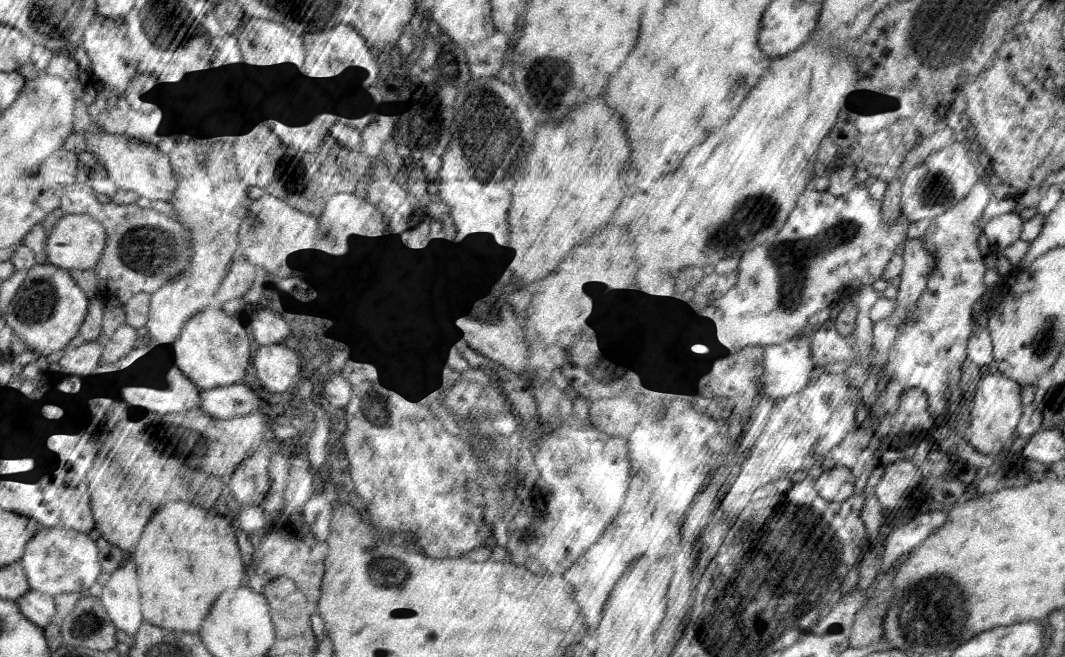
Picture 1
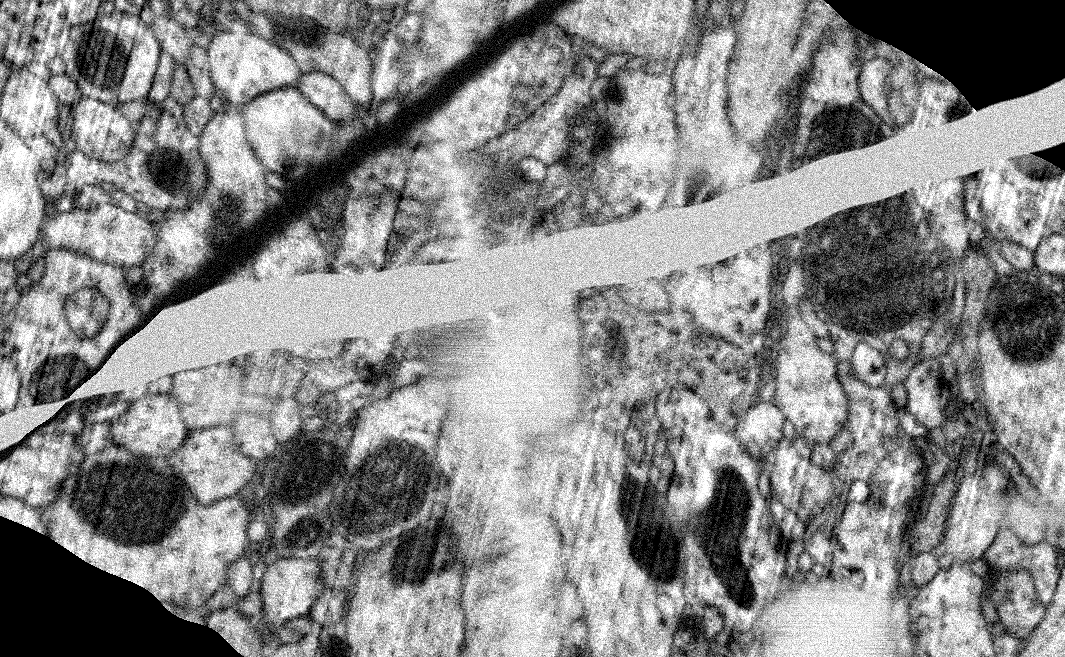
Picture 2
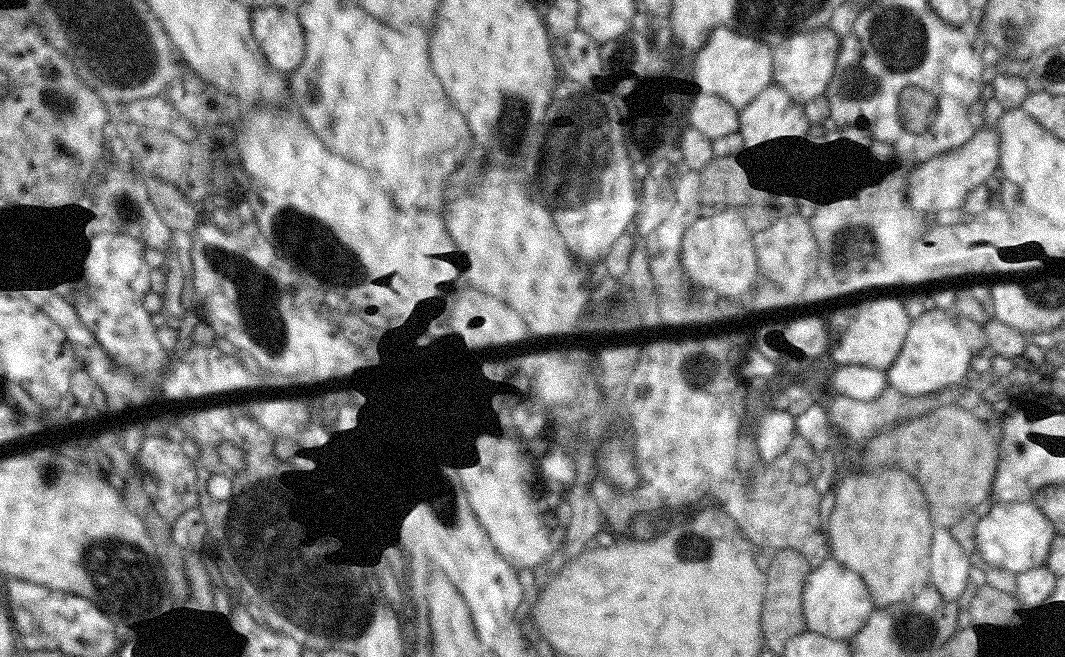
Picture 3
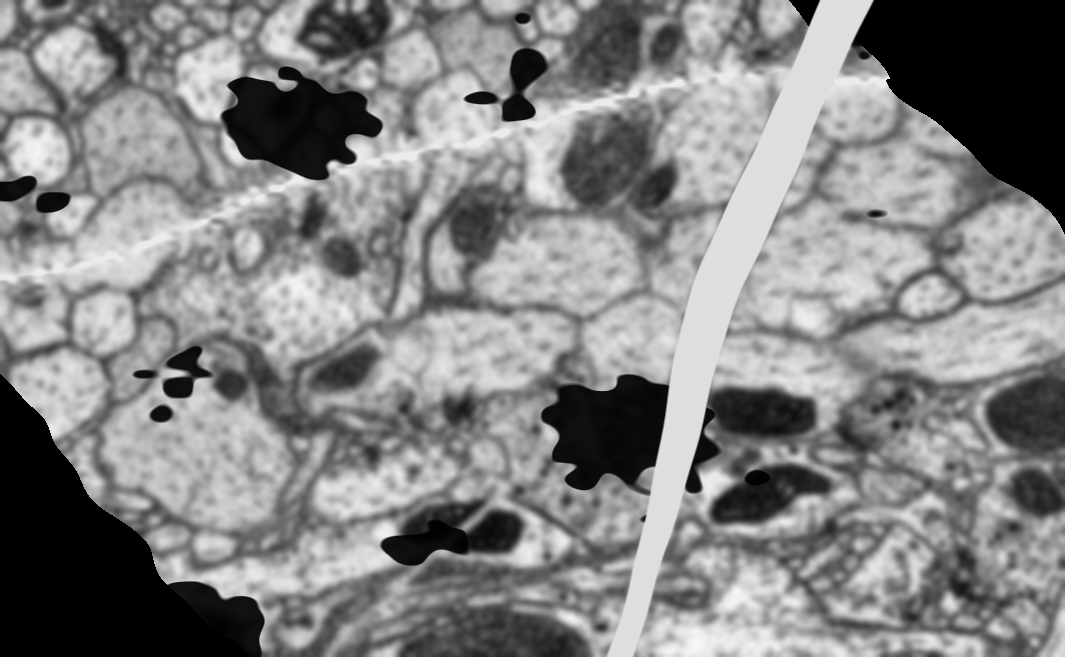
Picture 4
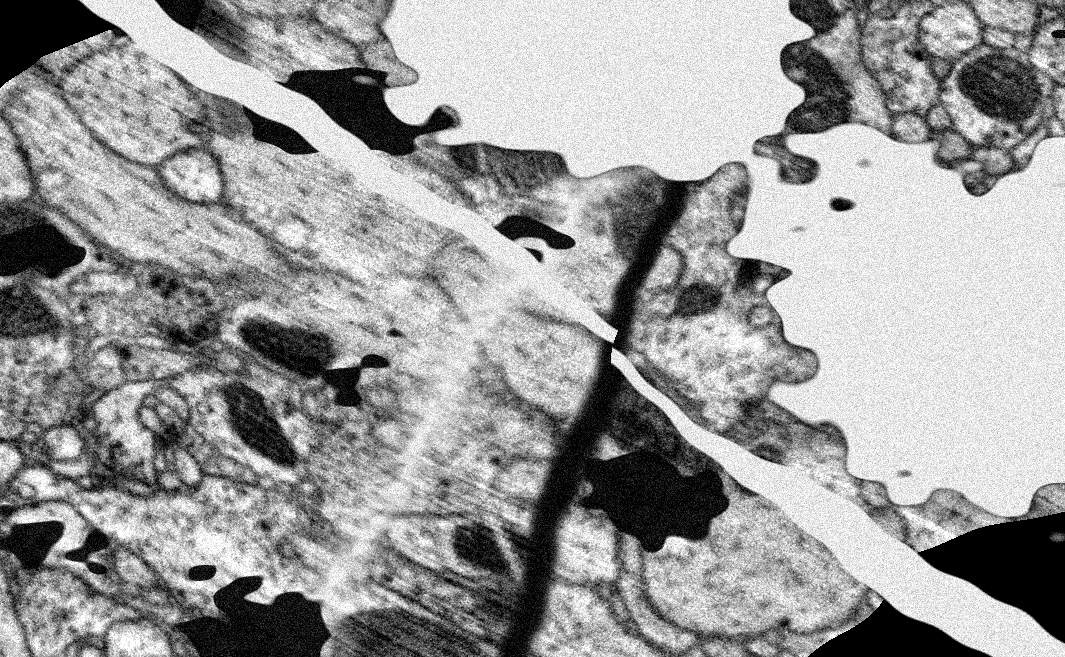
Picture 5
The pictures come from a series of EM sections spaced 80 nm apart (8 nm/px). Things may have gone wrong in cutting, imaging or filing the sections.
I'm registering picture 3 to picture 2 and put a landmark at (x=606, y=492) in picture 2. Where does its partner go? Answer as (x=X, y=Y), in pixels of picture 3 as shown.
(x=371, y=256)

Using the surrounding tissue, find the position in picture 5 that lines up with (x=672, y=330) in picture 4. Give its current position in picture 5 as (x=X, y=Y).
(x=368, y=298)

